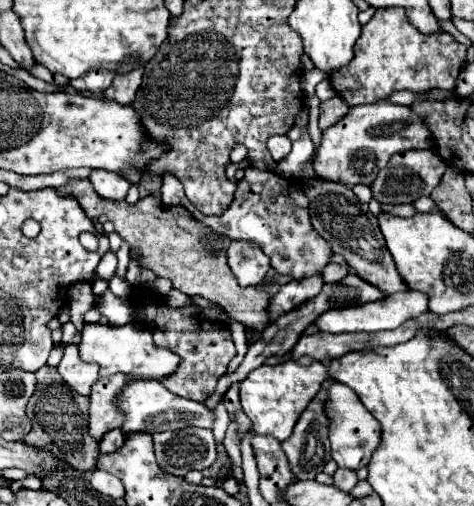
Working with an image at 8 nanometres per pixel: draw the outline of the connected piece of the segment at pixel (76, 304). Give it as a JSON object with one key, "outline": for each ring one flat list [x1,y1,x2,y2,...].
{"outline":[[77,282,69,287,67,297,69,301,70,321,77,326,77,333,71,343,80,342,83,328,83,314,90,310,94,302,92,286,89,282]]}

